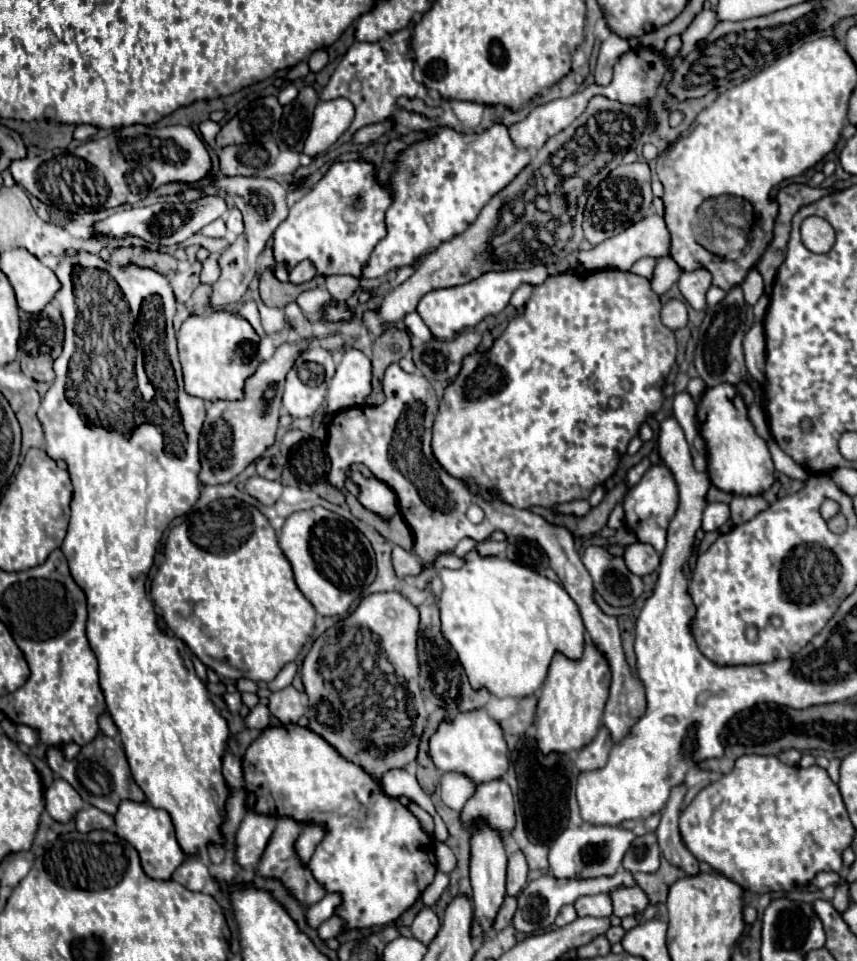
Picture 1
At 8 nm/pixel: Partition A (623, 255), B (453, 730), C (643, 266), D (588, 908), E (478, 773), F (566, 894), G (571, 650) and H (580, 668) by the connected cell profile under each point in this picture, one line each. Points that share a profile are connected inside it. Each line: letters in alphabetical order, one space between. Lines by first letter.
A
B E
C
D
F
G
H

